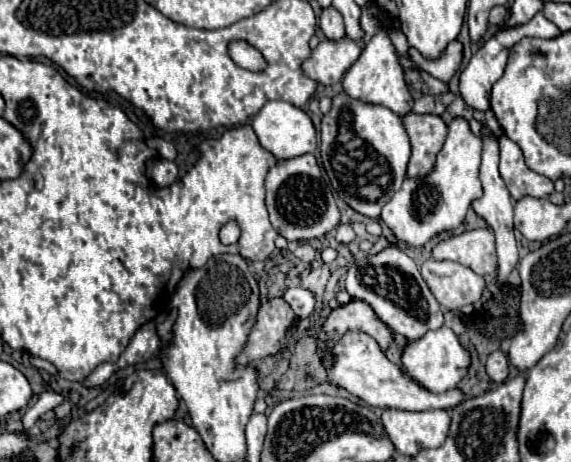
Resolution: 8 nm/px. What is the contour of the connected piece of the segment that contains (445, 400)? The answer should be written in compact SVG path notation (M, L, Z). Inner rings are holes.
M390 329L390 331L394 338L394 344L385 352L376 346L376 340L370 338L368 334L348 332L346 338L342 338L332 350L336 364L332 370L328 370L330 380L334 384L340 384L342 388L346 388L352 396L358 396L360 400L364 400L368 406L376 406L376 408L398 408L398 410L420 412L420 410L432 410L432 408L458 406L464 400L464 392L460 388L452 388L442 394L434 394L434 392L426 390L424 386L418 386L418 382L414 382L414 378L410 378L406 374L406 370L400 368L402 351L408 340L393 330Z

